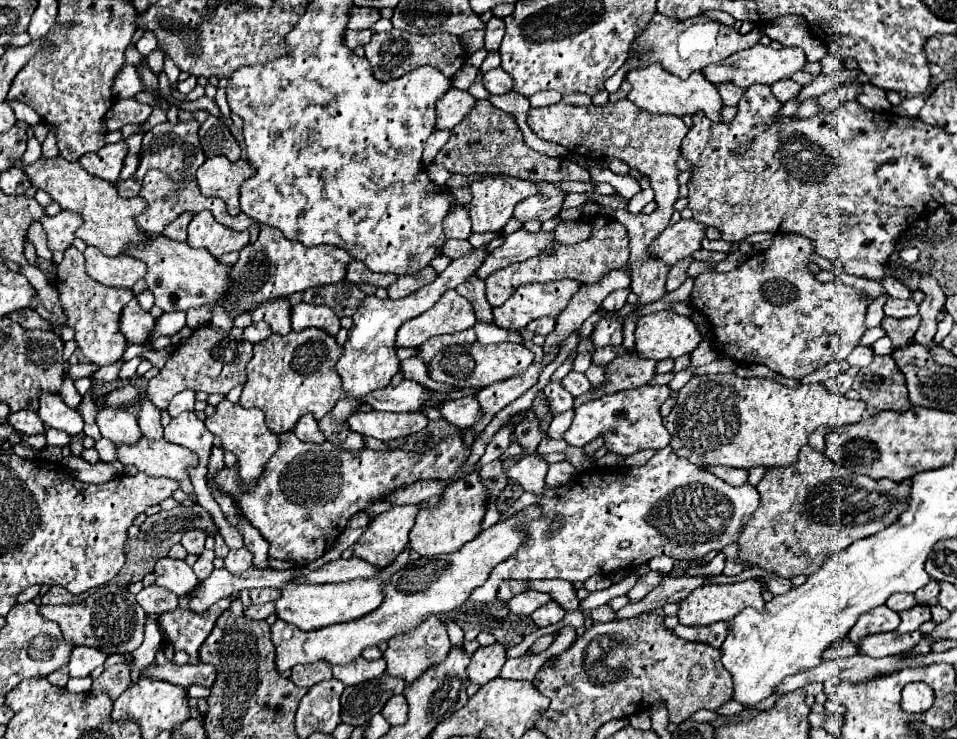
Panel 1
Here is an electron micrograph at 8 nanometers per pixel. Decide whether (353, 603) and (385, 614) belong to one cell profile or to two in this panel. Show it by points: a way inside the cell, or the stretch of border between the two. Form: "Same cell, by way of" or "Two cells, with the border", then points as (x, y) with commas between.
Two cells, with the border (306, 631), (318, 630), (325, 626), (357, 620), (357, 618), (377, 610), (384, 602), (383, 586), (391, 581), (394, 573), (405, 568), (407, 564)

